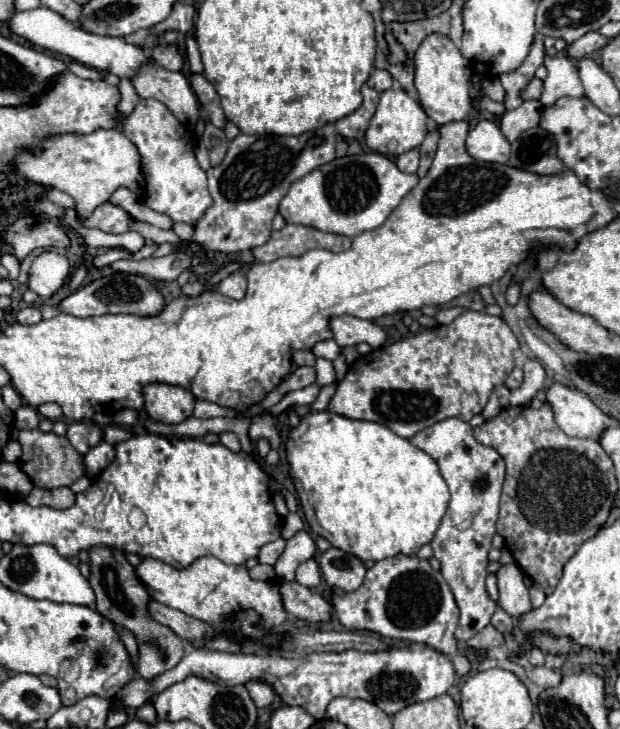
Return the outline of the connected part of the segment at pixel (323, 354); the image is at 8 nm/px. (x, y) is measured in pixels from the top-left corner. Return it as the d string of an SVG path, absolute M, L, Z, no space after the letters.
M334 339L318 342L312 352L317 358L325 358L327 360L336 360L341 352L341 348L336 346Z

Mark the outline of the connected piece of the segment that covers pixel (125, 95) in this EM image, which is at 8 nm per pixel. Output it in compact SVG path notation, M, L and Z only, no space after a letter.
M122 78L120 84L118 84L118 88L120 88L120 94L122 94L122 100L120 100L118 110L124 116L128 116L132 112L132 108L136 108L136 104L140 102L140 96L136 96L136 90L132 88L132 82L128 78Z

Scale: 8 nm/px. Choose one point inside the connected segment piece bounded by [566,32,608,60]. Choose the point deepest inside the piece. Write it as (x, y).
(590, 42)

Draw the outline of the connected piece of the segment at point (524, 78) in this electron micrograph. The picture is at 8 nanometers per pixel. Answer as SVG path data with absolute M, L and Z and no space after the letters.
M536 38L534 44L532 44L530 54L524 60L524 64L516 72L500 76L500 82L506 90L506 98L504 98L506 110L514 110L524 102L522 92L526 90L526 86L534 78L534 72L542 64L542 60L544 60L544 42L542 42L542 38Z

